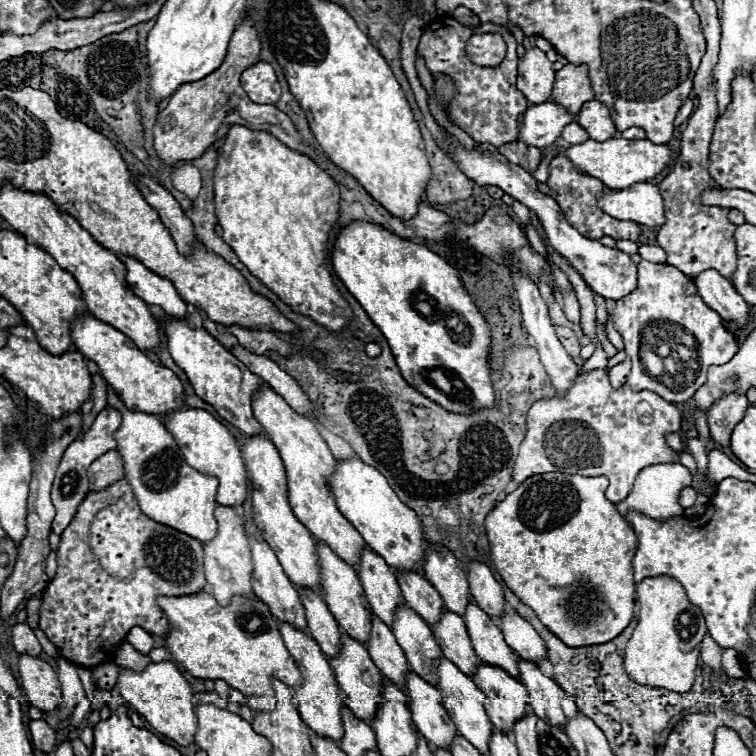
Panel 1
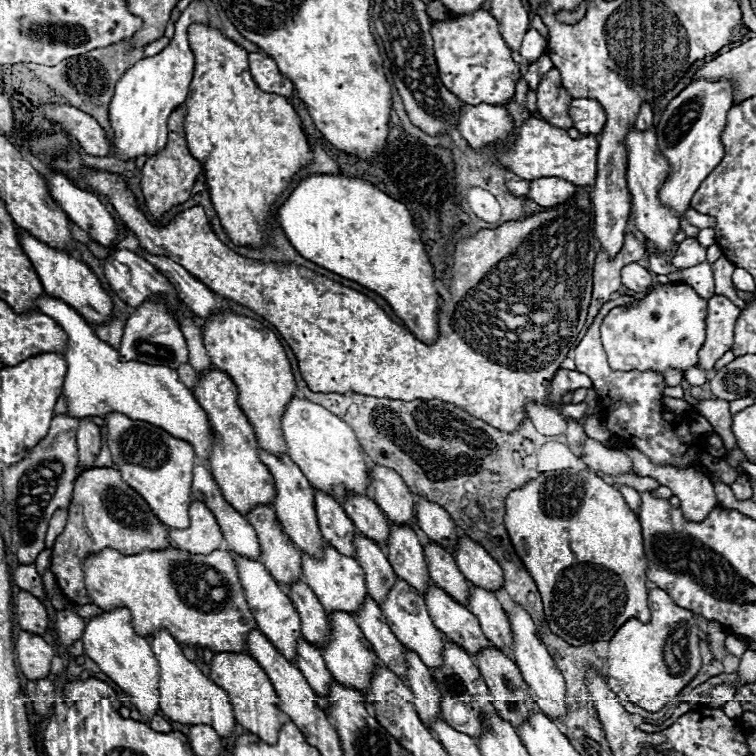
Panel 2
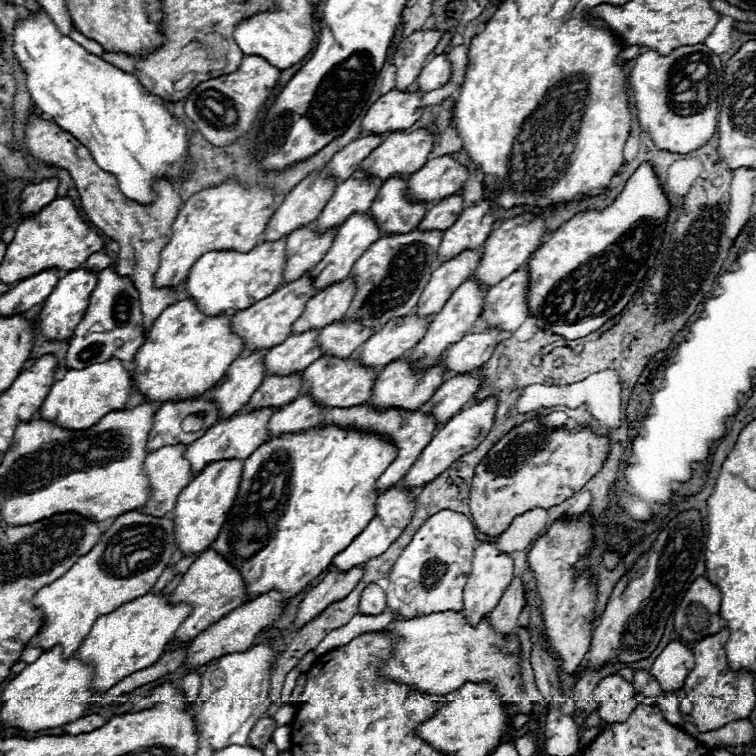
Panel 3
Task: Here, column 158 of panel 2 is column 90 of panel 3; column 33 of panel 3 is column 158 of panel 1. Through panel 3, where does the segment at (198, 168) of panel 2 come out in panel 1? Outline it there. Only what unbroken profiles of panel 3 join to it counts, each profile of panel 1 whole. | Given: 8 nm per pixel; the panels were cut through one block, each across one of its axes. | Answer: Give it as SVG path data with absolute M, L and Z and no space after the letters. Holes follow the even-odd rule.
M244 16L242 24L236 28L236 32L230 40L230 50L228 50L222 66L218 70L214 70L212 74L204 76L202 80L196 80L190 84L188 82L180 84L180 88L168 100L168 106L164 110L160 110L156 126L154 126L154 148L166 164L198 158L212 142L216 142L220 136L227 133L229 124L240 124L240 126L248 126L250 130L266 130L266 132L274 134L288 148L304 152L316 164L320 164L324 170L330 170L330 166L332 166L330 162L318 160L318 156L308 146L302 144L302 138L298 136L294 124L290 122L290 118L284 112L280 112L272 104L270 106L256 104L246 96L239 79L246 68L250 68L258 62L258 54L260 54L260 38L254 28L254 20L250 16Z

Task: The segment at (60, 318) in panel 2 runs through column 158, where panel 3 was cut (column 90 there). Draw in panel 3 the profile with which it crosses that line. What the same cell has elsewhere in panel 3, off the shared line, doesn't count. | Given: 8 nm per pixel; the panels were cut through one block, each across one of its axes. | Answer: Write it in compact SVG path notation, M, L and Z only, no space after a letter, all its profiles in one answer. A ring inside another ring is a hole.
M108 360L104 364L92 364L82 370L66 370L56 380L44 398L38 416L48 422L56 422L66 430L86 430L94 426L102 416L112 410L124 410L128 396L132 394L132 376L120 360Z

